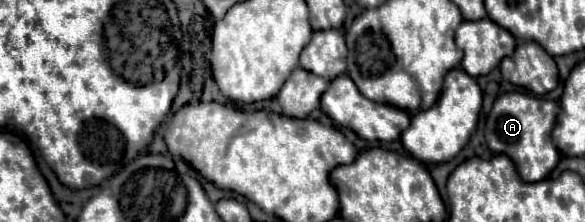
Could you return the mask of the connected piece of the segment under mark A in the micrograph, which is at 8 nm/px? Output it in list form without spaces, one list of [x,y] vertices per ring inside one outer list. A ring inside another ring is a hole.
[[[507,92],[495,100],[487,116],[485,122],[487,146],[495,154],[509,156],[515,162],[515,168],[523,182],[545,180],[545,176],[551,174],[551,170],[559,162],[559,152],[551,142],[551,130],[557,114],[559,114],[559,106],[551,100],[521,92]]]

